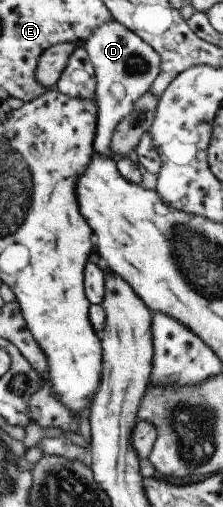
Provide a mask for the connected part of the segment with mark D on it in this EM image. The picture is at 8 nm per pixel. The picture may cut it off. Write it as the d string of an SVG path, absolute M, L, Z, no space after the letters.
M113 19L96 27L82 46L91 62L96 83L94 95L98 110L93 151L98 156L106 157L115 126L131 111L135 100L150 89L158 74L160 59L150 45Z

